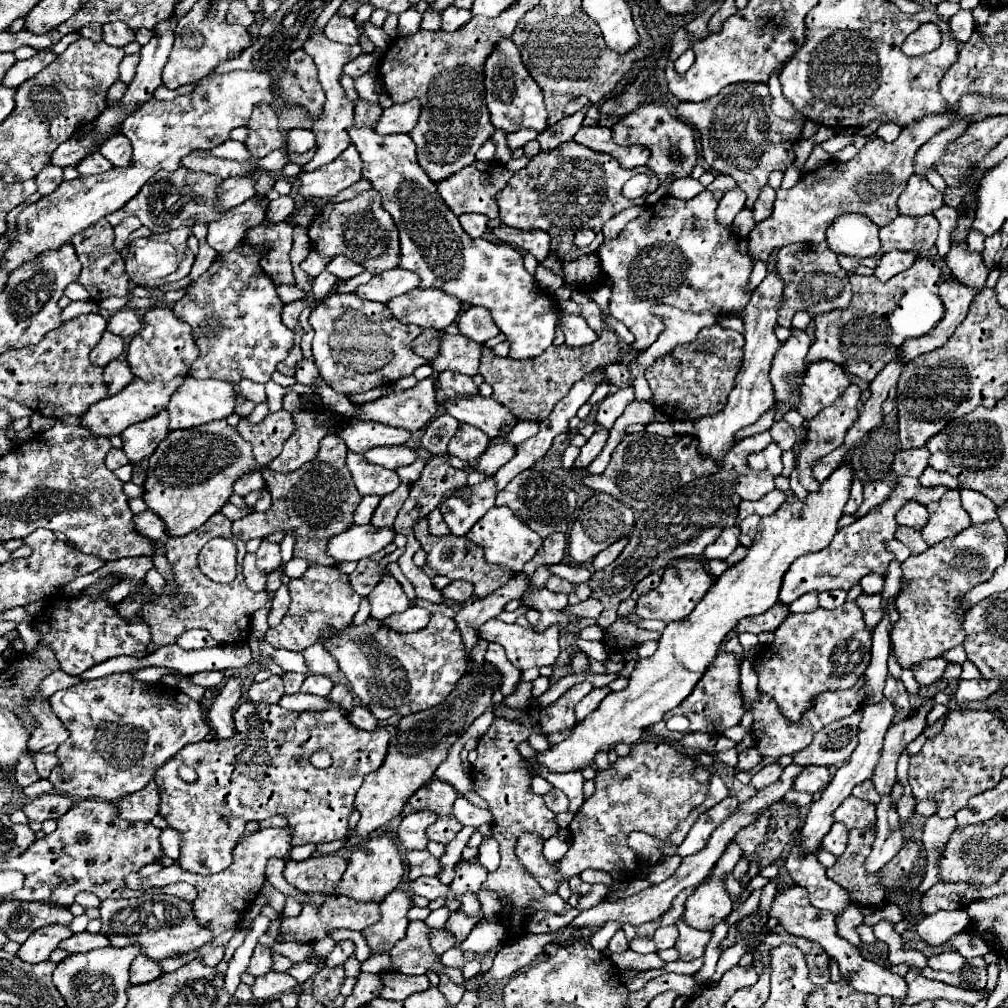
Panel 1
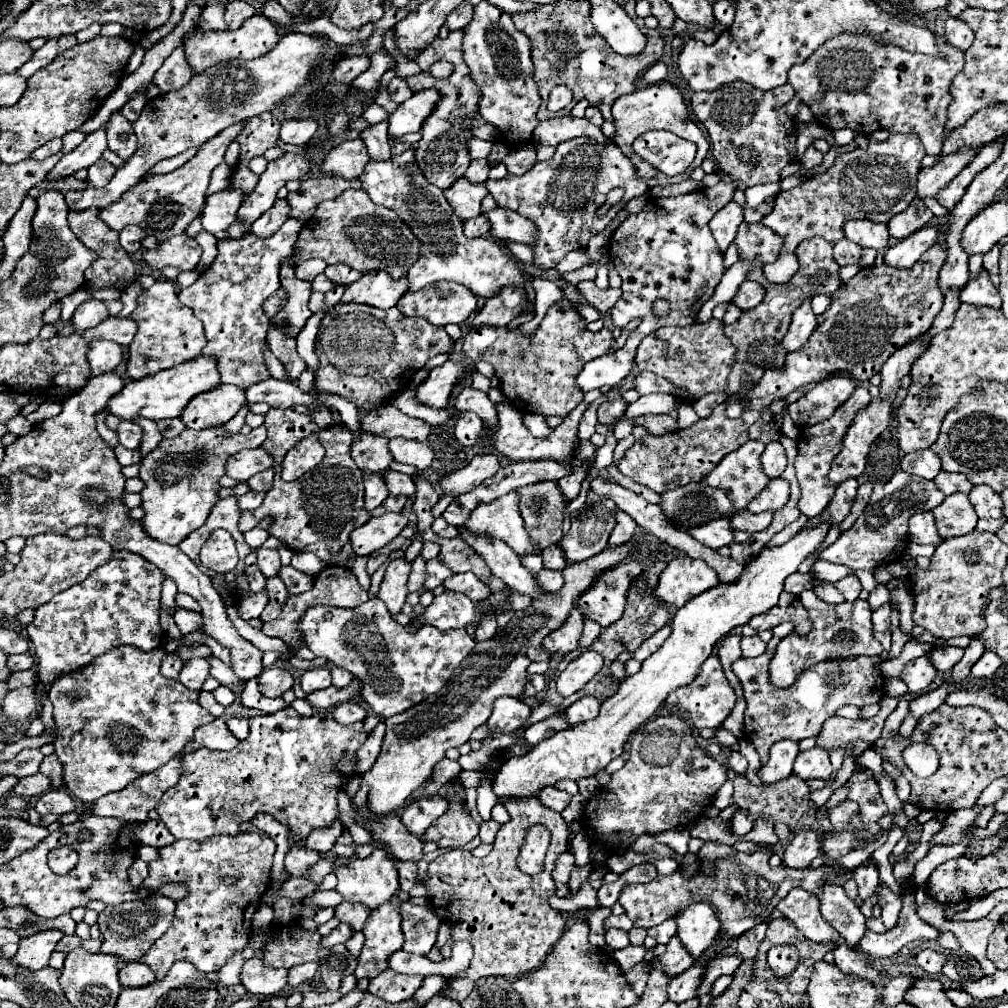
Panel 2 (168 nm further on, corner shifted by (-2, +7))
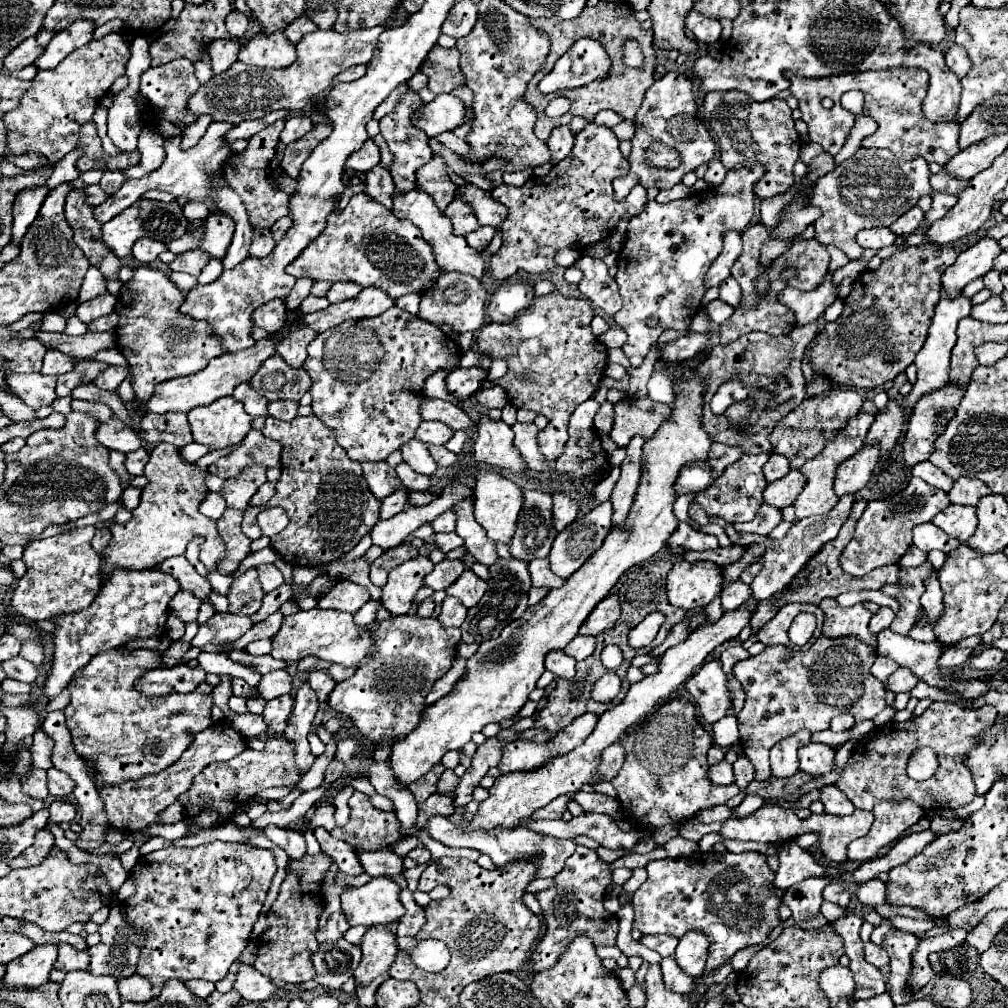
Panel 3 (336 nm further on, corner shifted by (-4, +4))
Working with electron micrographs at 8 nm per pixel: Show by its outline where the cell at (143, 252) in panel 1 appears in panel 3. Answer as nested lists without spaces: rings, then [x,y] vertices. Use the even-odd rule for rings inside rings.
[[[189,250],[189,252],[183,252],[175,258],[173,264],[169,264],[171,270],[175,272],[187,272],[187,274],[193,274],[193,276],[199,276],[203,266],[209,262],[209,256],[207,252],[203,250]]]

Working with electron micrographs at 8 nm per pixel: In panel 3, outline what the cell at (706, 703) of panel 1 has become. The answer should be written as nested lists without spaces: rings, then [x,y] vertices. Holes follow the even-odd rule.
[[[719,660],[703,664],[691,680],[685,684],[687,694],[701,708],[705,722],[715,724],[721,720],[731,704],[731,692],[727,690],[727,676]]]

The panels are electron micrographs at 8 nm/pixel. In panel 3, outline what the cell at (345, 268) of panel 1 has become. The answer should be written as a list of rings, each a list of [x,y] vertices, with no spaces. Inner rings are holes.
[[[335,282],[331,286],[331,290],[327,292],[327,300],[329,302],[343,302],[343,300],[357,298],[359,292],[361,292],[361,288],[355,282]]]

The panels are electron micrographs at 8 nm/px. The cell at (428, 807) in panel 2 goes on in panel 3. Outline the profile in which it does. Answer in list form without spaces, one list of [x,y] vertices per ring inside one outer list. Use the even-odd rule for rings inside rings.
[[[431,794],[425,802],[419,804],[417,828],[423,828],[431,816],[451,816],[455,812],[451,794]]]

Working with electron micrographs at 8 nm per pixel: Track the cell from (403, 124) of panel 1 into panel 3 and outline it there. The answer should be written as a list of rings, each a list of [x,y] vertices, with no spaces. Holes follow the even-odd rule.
[[[439,94],[433,102],[421,108],[421,114],[423,116],[415,120],[415,126],[421,128],[429,138],[447,130],[455,130],[467,122],[465,104],[451,94]]]

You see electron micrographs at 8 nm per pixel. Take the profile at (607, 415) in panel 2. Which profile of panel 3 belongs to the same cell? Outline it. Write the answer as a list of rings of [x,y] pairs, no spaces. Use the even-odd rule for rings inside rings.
[[[605,402],[605,404],[601,404],[599,412],[595,414],[595,428],[597,428],[599,436],[609,436],[611,424],[613,424],[613,404]]]

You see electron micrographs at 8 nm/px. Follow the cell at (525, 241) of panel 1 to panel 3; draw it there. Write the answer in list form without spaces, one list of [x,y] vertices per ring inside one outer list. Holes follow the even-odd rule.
[[[475,184],[459,186],[455,192],[459,198],[463,198],[475,212],[481,226],[493,226],[499,228],[499,224],[507,218],[507,208],[491,198],[489,192],[477,188]]]

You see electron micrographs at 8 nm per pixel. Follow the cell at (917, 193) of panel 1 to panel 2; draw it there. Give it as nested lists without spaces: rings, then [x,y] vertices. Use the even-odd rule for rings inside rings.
[[[959,149],[953,155],[937,159],[933,167],[921,169],[917,177],[917,197],[937,197],[941,189],[945,189],[959,173],[961,169],[975,157],[977,149]]]

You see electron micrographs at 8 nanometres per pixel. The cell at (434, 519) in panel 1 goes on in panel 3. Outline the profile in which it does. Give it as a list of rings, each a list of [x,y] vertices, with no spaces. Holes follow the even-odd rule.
[[[449,532],[449,534],[435,534],[435,544],[439,550],[443,550],[445,554],[453,548],[459,548],[463,546],[463,540],[455,534],[455,532]]]

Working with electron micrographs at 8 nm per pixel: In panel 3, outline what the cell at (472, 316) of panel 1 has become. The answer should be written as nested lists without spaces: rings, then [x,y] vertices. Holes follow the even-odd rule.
[[[505,280],[507,284],[501,284],[497,292],[491,296],[487,312],[493,322],[507,324],[515,320],[515,316],[523,310],[527,310],[535,298],[533,286],[521,284],[517,280]]]

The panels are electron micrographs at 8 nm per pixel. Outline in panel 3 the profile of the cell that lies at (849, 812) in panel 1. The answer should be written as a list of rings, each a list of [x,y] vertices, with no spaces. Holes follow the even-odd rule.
[[[933,702],[921,716],[907,722],[887,722],[885,728],[873,728],[869,734],[859,738],[853,746],[853,754],[847,766],[841,770],[835,786],[853,802],[855,808],[873,810],[881,798],[911,798],[923,810],[955,810],[969,804],[975,798],[975,784],[969,768],[961,764],[961,756],[975,746],[975,736],[989,730],[995,724],[997,710],[985,706],[981,710],[965,710],[947,702]],[[919,748],[933,748],[937,752],[939,768],[931,780],[922,782],[910,779],[905,772],[911,754]]]

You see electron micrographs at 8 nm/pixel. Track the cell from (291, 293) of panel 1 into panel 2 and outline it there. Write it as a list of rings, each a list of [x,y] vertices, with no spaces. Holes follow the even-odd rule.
[[[279,289],[273,297],[269,297],[269,299],[265,301],[267,317],[269,317],[269,319],[273,319],[273,317],[279,313],[279,309],[285,305],[285,301],[287,301],[287,295],[285,295],[285,291],[283,291],[283,289]]]

